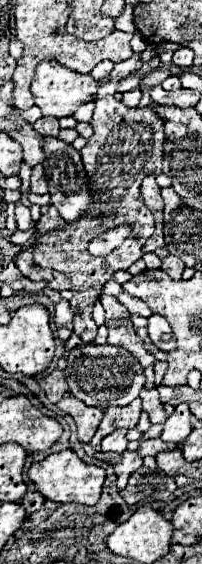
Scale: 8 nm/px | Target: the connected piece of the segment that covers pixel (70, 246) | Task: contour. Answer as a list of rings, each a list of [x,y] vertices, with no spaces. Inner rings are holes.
[[[114,96],[96,100],[92,128],[94,134],[80,150],[84,170],[88,174],[88,186],[92,190],[92,210],[88,210],[88,214],[82,214],[76,222],[66,224],[64,228],[42,234],[34,242],[34,246],[40,246],[44,254],[36,253],[34,248],[33,259],[42,268],[62,272],[70,280],[72,292],[94,290],[96,300],[100,300],[102,286],[114,278],[114,272],[128,270],[132,262],[142,258],[142,246],[154,234],[154,218],[140,198],[140,182],[148,174],[160,174],[162,146],[166,142],[166,136],[164,124],[156,116],[152,106],[126,108]],[[118,224],[132,226],[130,236],[108,256],[90,256],[88,242],[96,238],[102,230],[114,228]]]

